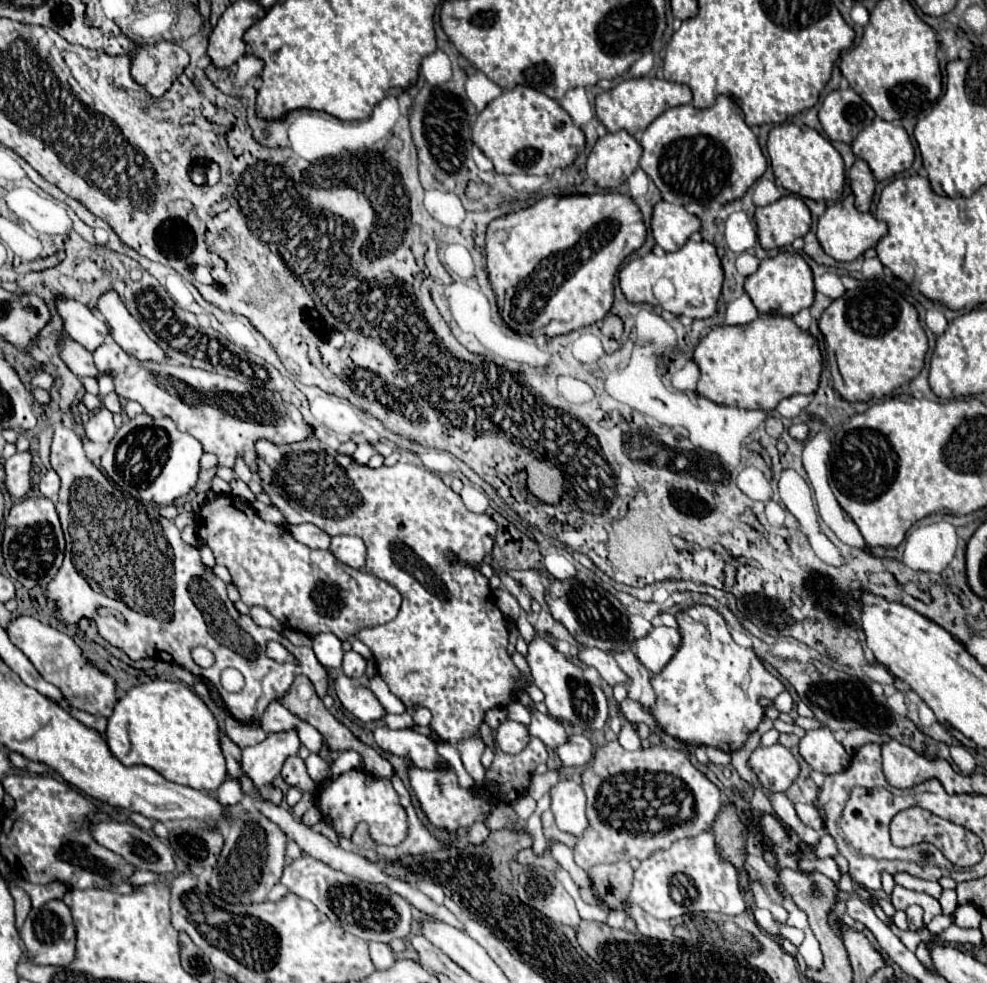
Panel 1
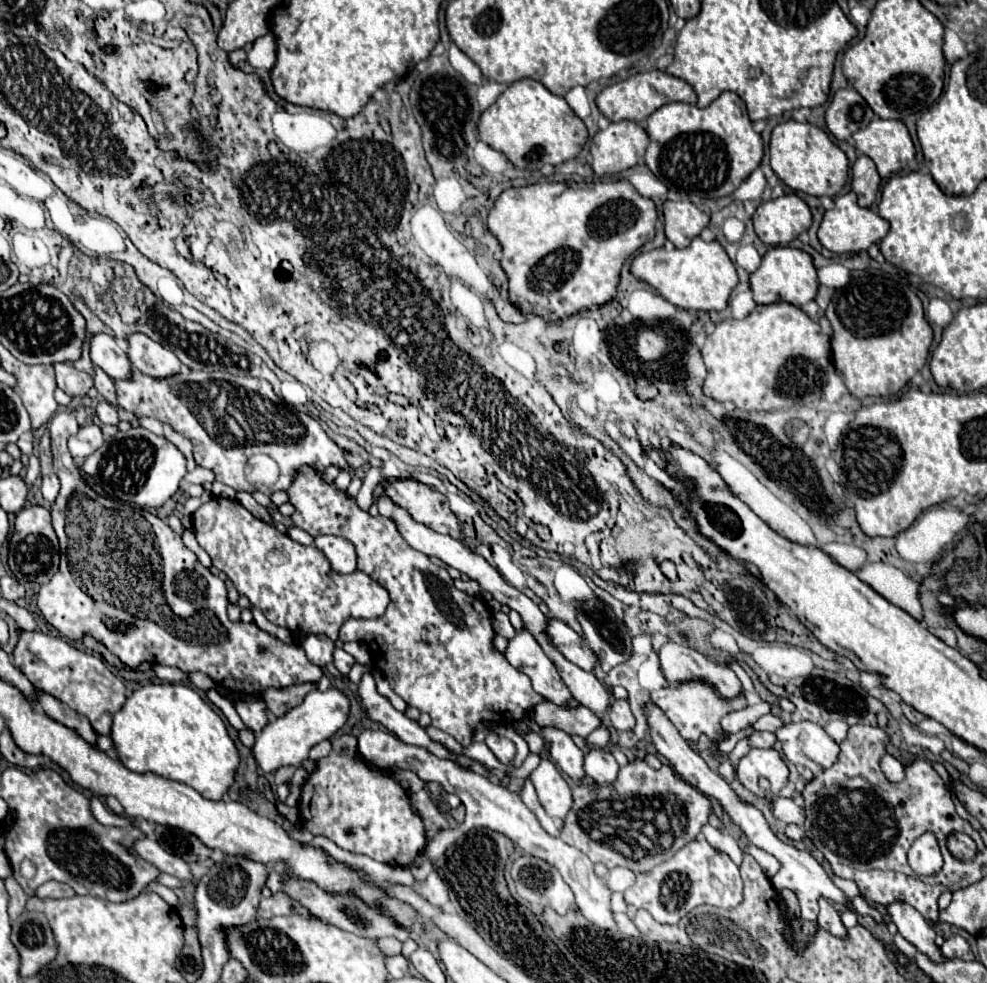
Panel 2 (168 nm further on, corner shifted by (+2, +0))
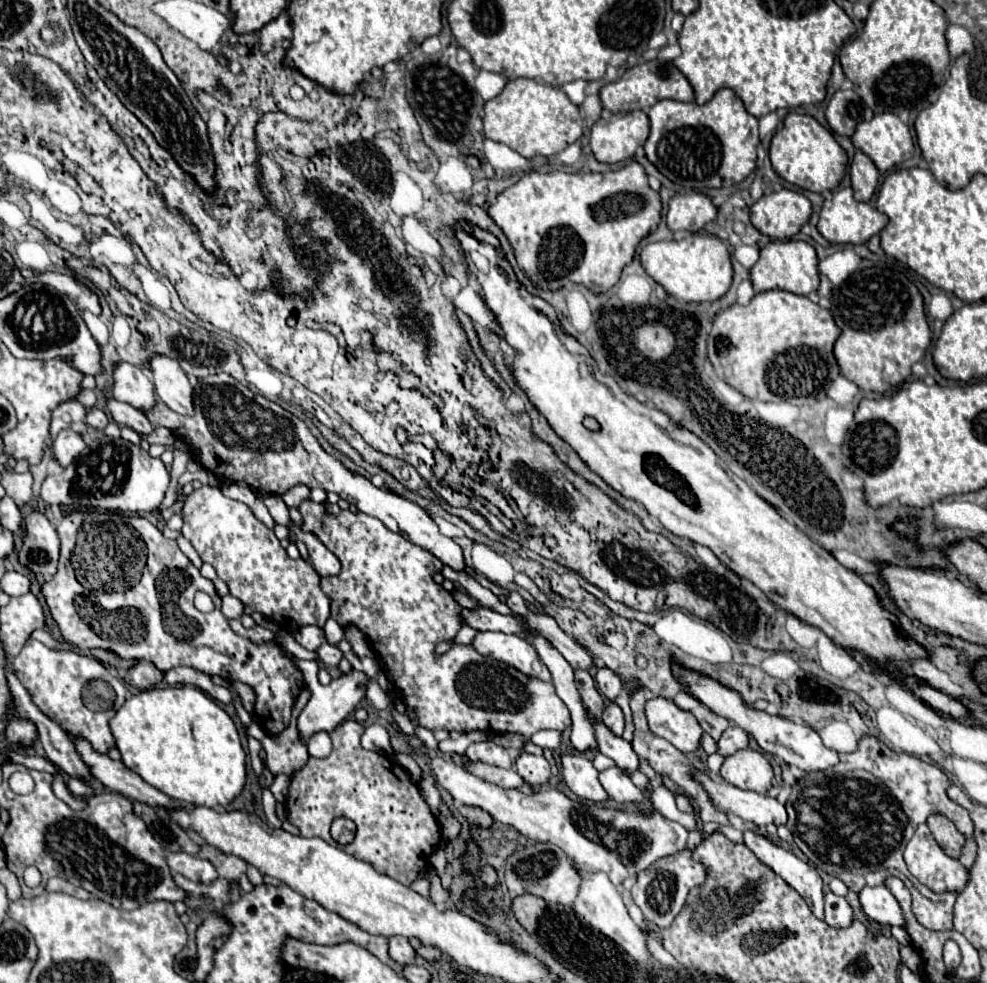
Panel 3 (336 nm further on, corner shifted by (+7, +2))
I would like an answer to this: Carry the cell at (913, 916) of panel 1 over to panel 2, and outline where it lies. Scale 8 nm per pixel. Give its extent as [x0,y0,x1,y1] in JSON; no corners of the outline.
[887,901,949,963]

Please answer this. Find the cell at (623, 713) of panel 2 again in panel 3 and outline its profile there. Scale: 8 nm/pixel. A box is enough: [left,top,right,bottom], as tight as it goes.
[602,703,624,737]

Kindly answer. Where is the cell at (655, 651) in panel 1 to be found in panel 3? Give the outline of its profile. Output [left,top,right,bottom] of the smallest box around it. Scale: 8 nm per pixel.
[672,663,838,771]

